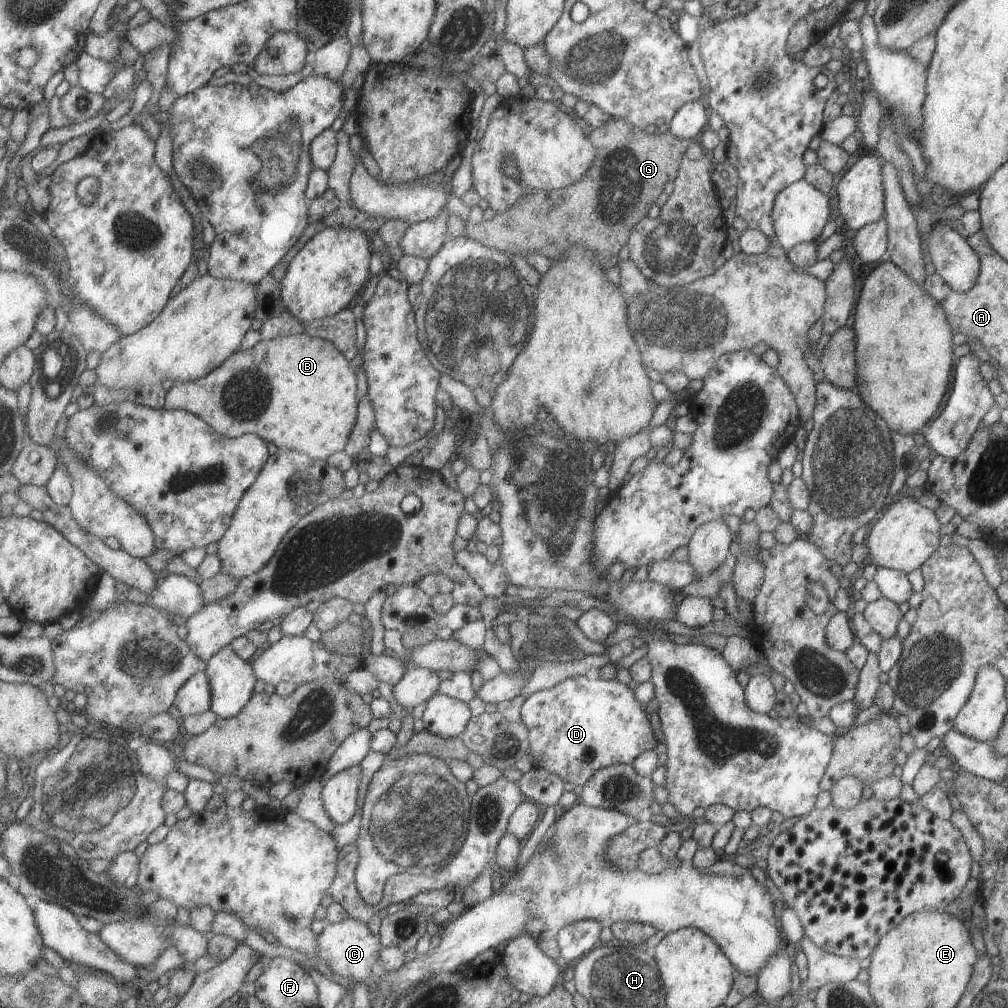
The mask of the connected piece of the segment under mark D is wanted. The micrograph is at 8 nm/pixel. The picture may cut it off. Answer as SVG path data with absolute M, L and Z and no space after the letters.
M581 675L531 693L523 703L522 717L530 732L533 766L558 774L565 782L583 786L596 770L609 765L630 765L641 752L651 750L658 742L654 740L647 714L633 696L633 691L631 686L616 679L589 680Z

